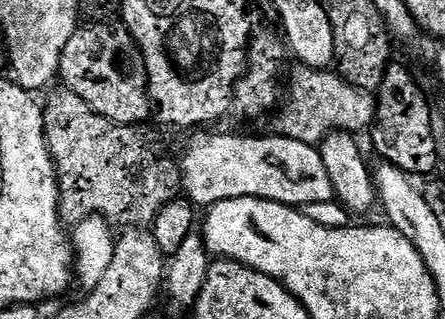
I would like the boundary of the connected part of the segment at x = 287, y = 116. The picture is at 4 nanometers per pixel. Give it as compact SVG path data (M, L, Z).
M299 66L291 72L291 85L286 85L285 99L278 109L274 131L297 142L320 145L332 132L366 133L375 120L376 97L355 88L338 71L322 72L319 68Z

